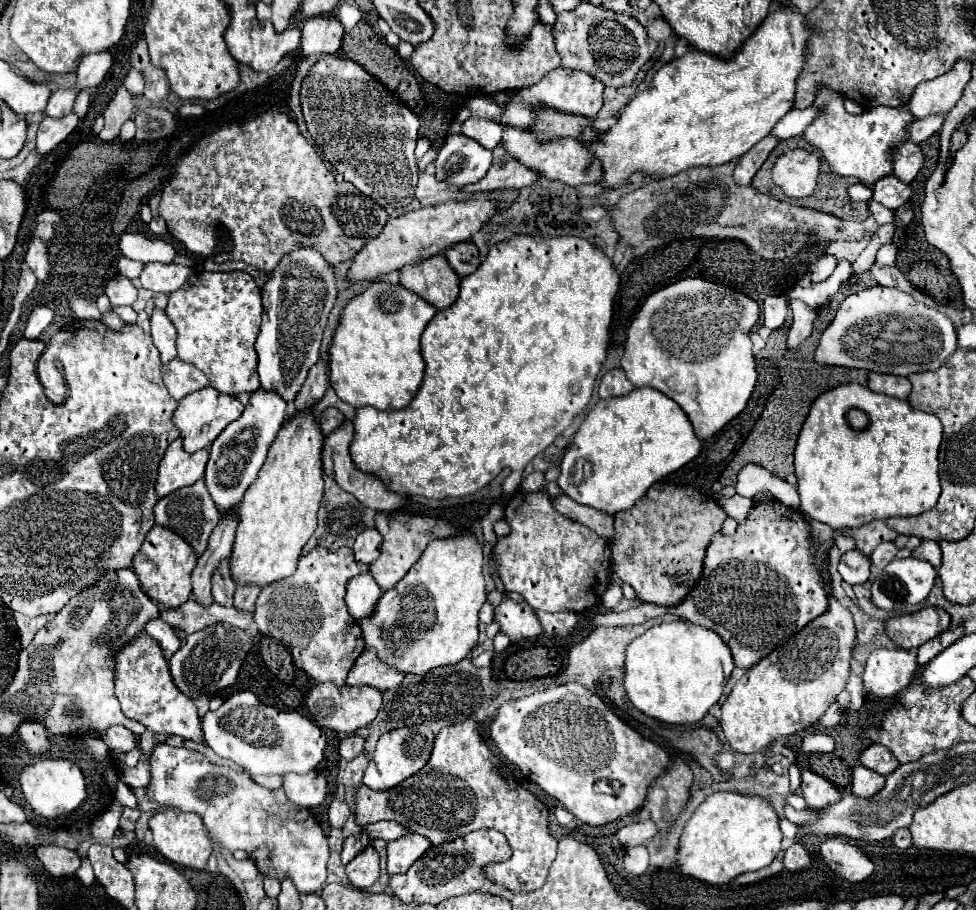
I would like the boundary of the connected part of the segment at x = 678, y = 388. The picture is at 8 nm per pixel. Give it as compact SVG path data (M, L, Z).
M700 276L678 280L646 298L642 308L638 310L638 316L628 328L620 364L634 386L656 388L678 402L680 408L690 416L696 434L706 440L746 408L746 402L754 390L758 374L748 334L758 322L758 314L758 302L754 302L744 292L730 288L728 284L706 280Z

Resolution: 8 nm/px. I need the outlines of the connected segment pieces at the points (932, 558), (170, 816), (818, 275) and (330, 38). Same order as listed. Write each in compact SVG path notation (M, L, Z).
M924 540L924 542L912 552L912 558L926 560L926 562L930 562L934 568L940 566L940 556L942 556L942 552L940 552L940 548L938 548L938 542L934 542L934 540Z
M160 810L150 818L150 830L154 834L154 848L172 864L184 866L184 868L196 868L204 870L208 864L208 858L212 854L212 842L208 838L208 832L200 820L198 814L186 814L182 810Z
M822 254L820 258L816 258L810 268L808 268L808 276L812 282L822 282L826 280L836 268L836 258L834 256L828 256L828 254Z
M316 16L316 18L304 20L300 28L302 28L302 54L304 56L310 56L310 54L322 56L322 54L338 52L342 44L344 28L334 16Z

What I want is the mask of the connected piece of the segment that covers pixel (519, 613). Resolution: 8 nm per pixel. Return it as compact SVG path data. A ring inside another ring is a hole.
M504 598L494 610L494 620L500 624L500 632L506 634L510 642L534 638L542 632L538 618L534 616L532 608L524 602Z

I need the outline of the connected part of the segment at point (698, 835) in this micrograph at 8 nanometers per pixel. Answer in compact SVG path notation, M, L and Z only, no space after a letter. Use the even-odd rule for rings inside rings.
M716 792L688 820L680 840L678 862L684 874L724 886L740 874L770 866L780 852L780 842L780 816L766 798L742 792Z

